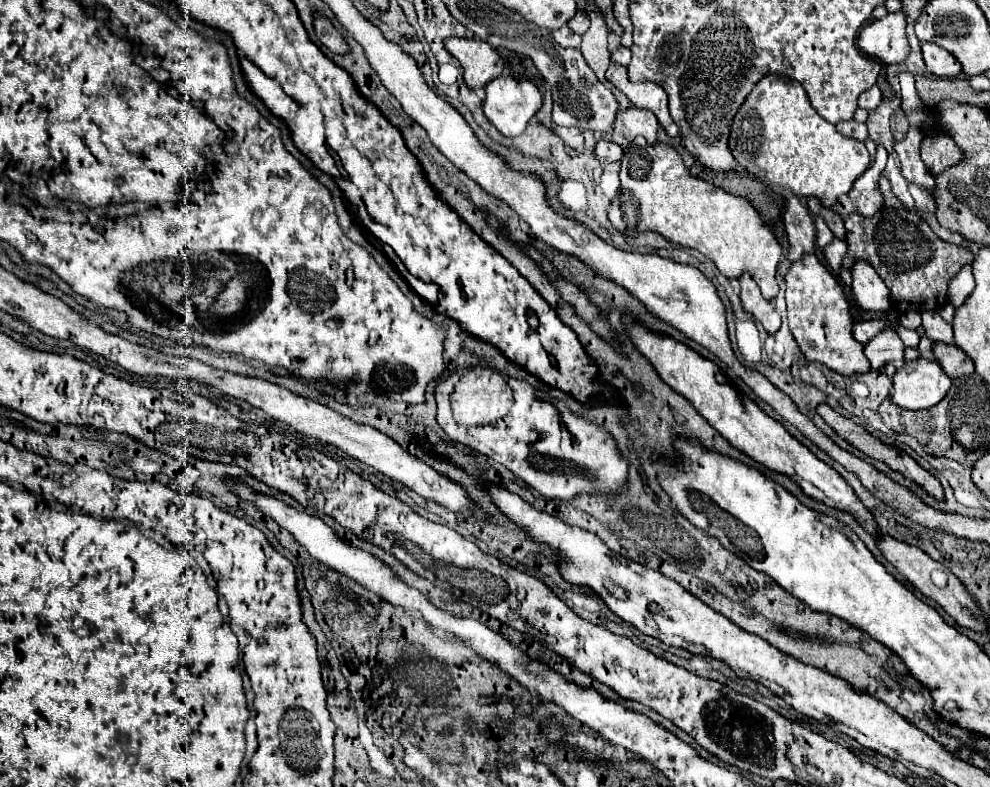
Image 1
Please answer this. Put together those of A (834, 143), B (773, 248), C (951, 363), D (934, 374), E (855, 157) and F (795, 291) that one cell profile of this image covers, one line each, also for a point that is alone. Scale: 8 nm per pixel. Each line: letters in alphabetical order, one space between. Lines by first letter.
A E
B
C
D
F

